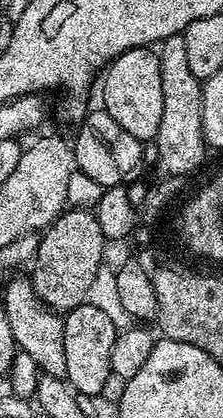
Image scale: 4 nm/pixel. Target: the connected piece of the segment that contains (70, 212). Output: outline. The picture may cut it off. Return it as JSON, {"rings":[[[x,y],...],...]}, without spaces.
{"rings":[[[65,209],[51,225],[44,228],[30,264],[30,278],[34,293],[45,307],[57,313],[67,313],[87,303],[94,273],[98,273],[105,262],[104,247],[106,240],[102,237],[102,228],[92,209]]]}

